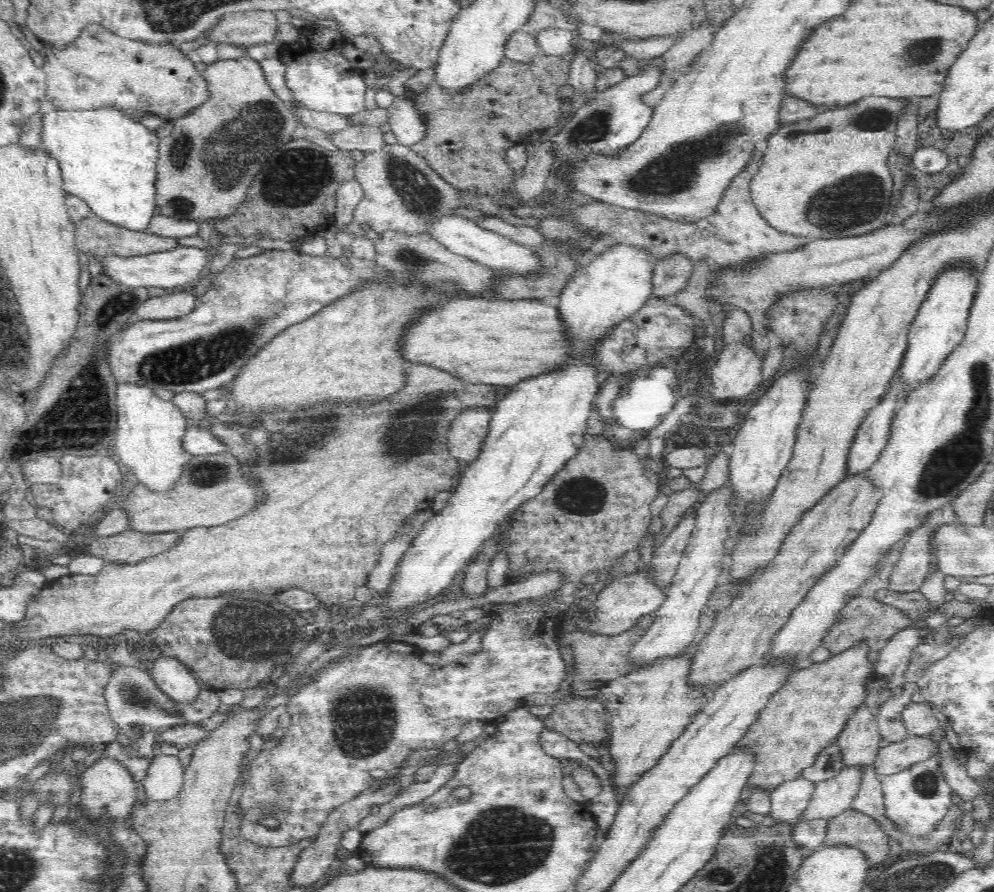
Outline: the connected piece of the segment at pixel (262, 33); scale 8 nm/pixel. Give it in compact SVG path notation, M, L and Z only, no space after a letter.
M269 11L231 13L222 16L204 38L212 42L224 42L242 47L275 43L279 32L276 15Z

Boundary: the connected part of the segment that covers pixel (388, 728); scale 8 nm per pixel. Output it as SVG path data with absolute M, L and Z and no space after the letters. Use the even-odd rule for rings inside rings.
M382 640L377 643L372 643L371 645L363 646L355 654L336 658L336 660L330 662L326 667L318 670L313 679L310 679L307 684L301 686L294 695L290 697L285 710L290 714L290 718L292 718L291 726L287 734L272 746L264 748L261 753L249 762L249 776L248 779L243 782L244 789L238 801L239 807L243 810L244 815L244 818L239 824L242 836L260 846L274 848L288 846L289 844L298 843L304 839L313 839L318 834L322 823L337 806L356 798L360 792L364 792L370 784L373 784L374 779L370 776L371 770L374 770L374 768L382 768L382 770L388 772L396 771L402 766L403 760L413 750L442 747L445 742L454 739L462 732L462 728L464 728L467 721L460 719L460 717L445 719L432 716L430 715L430 709L420 700L420 696L422 696L422 693L420 693L422 684L426 682L426 678L430 678L434 672L438 672L438 666L429 665L420 659L423 652L424 650L418 646L409 645L402 641ZM278 776L282 776L281 784L283 784L283 787L281 789L274 787ZM263 820L274 820L277 822L277 827L266 827L266 825L260 823L260 821Z

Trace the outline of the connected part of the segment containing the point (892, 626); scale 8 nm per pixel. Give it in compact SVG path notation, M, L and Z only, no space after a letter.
M856 598L848 602L842 612L838 614L839 622L834 624L828 634L822 640L822 646L828 648L832 655L840 654L844 650L848 650L858 643L868 643L868 658L875 661L880 650L886 646L886 642L900 632L902 628L910 628L912 620L905 615L902 610L883 602L878 602L874 598Z

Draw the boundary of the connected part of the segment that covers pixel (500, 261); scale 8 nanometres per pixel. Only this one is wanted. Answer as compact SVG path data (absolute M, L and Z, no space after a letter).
M450 214L436 220L430 218L426 229L428 229L428 234L440 241L450 252L465 256L485 267L503 270L516 276L528 276L528 274L536 274L542 266L540 257L533 252L532 248L521 246L512 239L484 230L478 226L478 223L460 215Z

